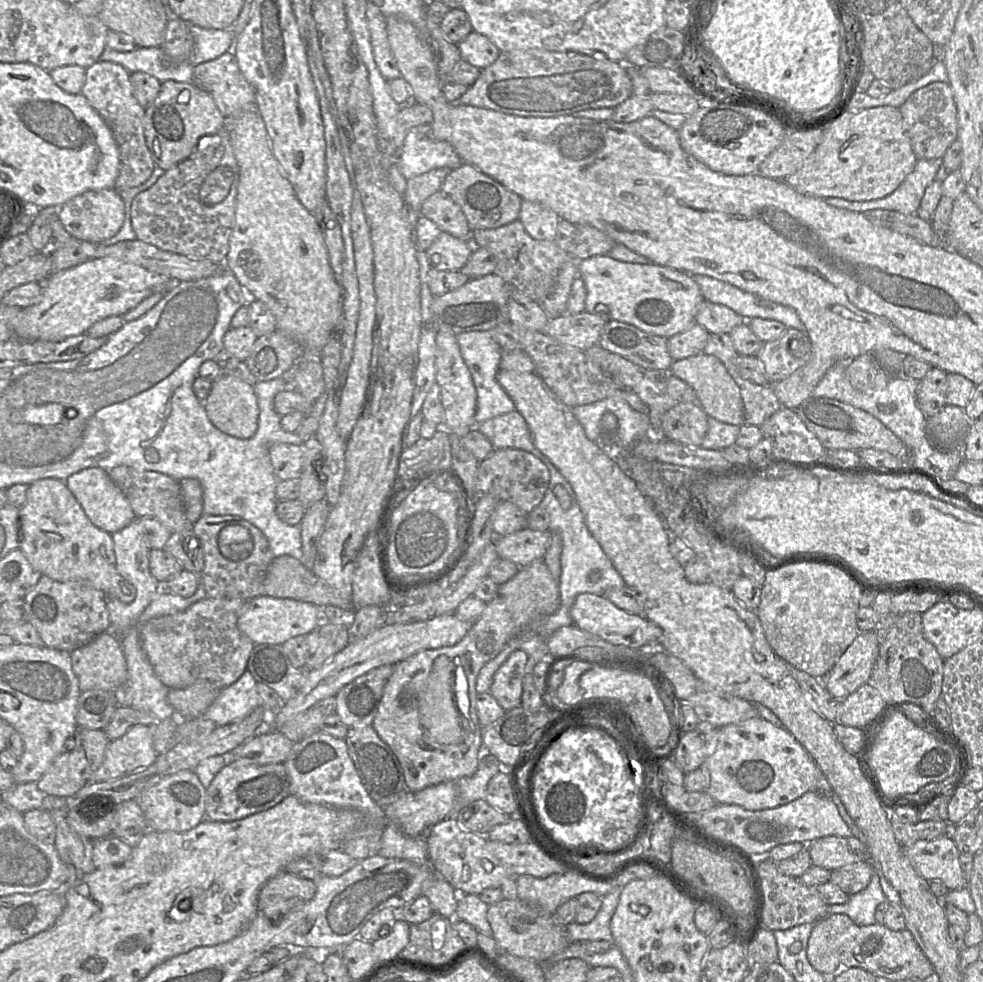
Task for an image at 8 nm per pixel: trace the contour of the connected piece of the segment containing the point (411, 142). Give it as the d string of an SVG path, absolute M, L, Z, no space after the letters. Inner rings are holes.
M409 132L401 149L398 168L409 180L437 168L455 170L462 163L450 143Z

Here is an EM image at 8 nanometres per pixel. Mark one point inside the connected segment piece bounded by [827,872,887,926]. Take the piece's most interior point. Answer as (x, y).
(861, 907)

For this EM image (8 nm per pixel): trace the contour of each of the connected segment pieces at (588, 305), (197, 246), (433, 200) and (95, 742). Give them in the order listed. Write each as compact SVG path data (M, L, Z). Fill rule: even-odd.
M596 255L578 261L578 277L586 288L585 311L631 324L640 330L669 338L685 331L695 323L696 309L704 300L701 290L691 274L657 264L636 264L615 260L608 255Z
M228 129L203 137L187 159L166 171L150 189L134 198L131 223L137 239L190 259L225 263L234 227L238 182L239 166L232 151Z
M440 190L423 202L420 212L423 217L433 221L442 232L470 240L472 231L462 209Z
M78 728L74 738L69 738L66 741L65 751L56 757L50 769L36 782L40 791L46 796L55 796L60 798L71 798L82 787L91 781L94 772L100 767L105 750L110 740L103 730L90 730Z

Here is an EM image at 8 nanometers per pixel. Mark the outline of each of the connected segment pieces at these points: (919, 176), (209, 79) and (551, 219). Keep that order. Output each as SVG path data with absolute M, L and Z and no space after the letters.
M942 159L917 160L914 169L889 195L869 201L849 201L843 198L825 198L831 206L855 212L876 209L897 211L903 214L916 214L927 187L934 181L942 166Z
M233 49L214 60L195 65L192 82L189 83L195 84L213 98L226 121L234 120L246 112L259 111L255 91L243 76Z
M523 199L518 219L536 240L554 241L560 217L538 202Z

